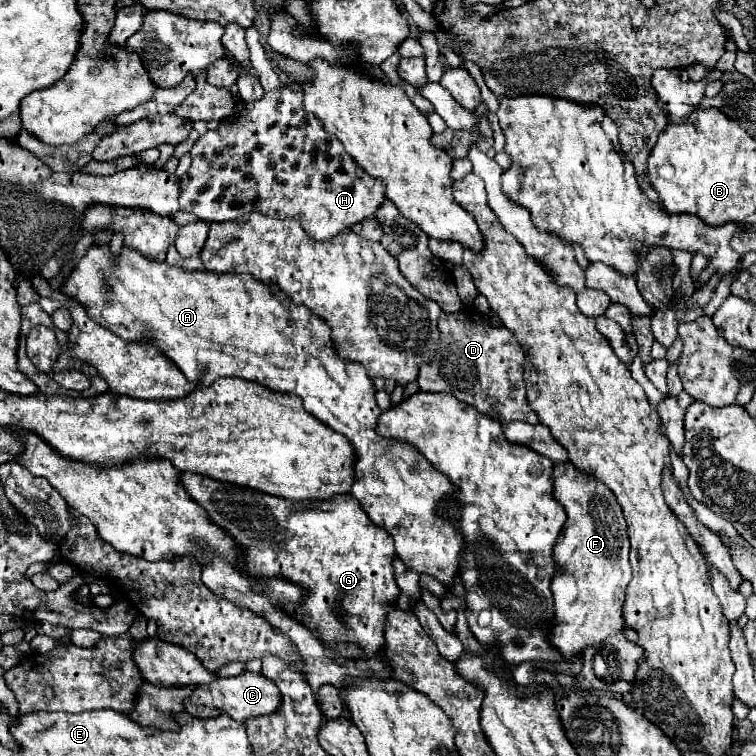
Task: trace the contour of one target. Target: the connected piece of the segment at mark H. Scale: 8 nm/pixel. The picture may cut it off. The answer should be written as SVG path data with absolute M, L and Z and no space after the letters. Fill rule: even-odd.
M289 88L265 92L257 102L239 102L227 120L221 120L219 128L203 134L191 150L191 166L179 180L179 204L183 212L189 212L205 222L227 222L241 218L249 212L261 212L269 218L297 220L317 240L331 240L339 232L351 230L359 220L371 218L375 208L385 200L383 182L367 176L351 156L347 156L343 144L335 136L327 134L315 116L303 112L303 94Z

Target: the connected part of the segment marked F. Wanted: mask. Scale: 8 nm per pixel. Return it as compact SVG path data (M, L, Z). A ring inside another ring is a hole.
M567 462L555 464L553 486L559 504L565 506L567 522L553 548L553 560L559 572L555 572L551 580L555 626L549 634L549 642L565 660L573 662L585 648L595 646L625 628L625 588L631 582L629 536L619 502L609 488L599 484L599 480L583 476L583 472Z

